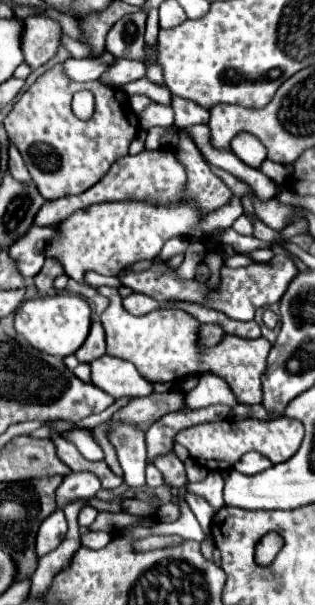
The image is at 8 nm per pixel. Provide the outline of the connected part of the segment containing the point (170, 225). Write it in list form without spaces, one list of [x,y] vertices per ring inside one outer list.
[[[182,137],[178,147],[174,149],[174,155],[184,165],[186,175],[188,175],[186,185],[184,185],[184,193],[186,193],[186,203],[184,205],[166,207],[166,205],[152,205],[148,201],[118,201],[118,203],[108,203],[106,201],[106,203],[98,203],[98,205],[92,205],[88,209],[76,211],[66,221],[62,221],[62,225],[58,225],[60,239],[46,247],[46,257],[56,257],[64,265],[66,275],[82,283],[86,271],[96,271],[100,275],[116,275],[124,267],[128,267],[128,265],[132,265],[140,259],[154,259],[168,239],[172,239],[172,237],[190,237],[190,233],[200,227],[200,221],[208,213],[218,211],[222,205],[226,205],[232,199],[232,191],[222,183],[222,179],[218,179],[210,171],[210,167],[204,161],[202,153],[194,145],[194,141],[190,141],[188,137]]]

